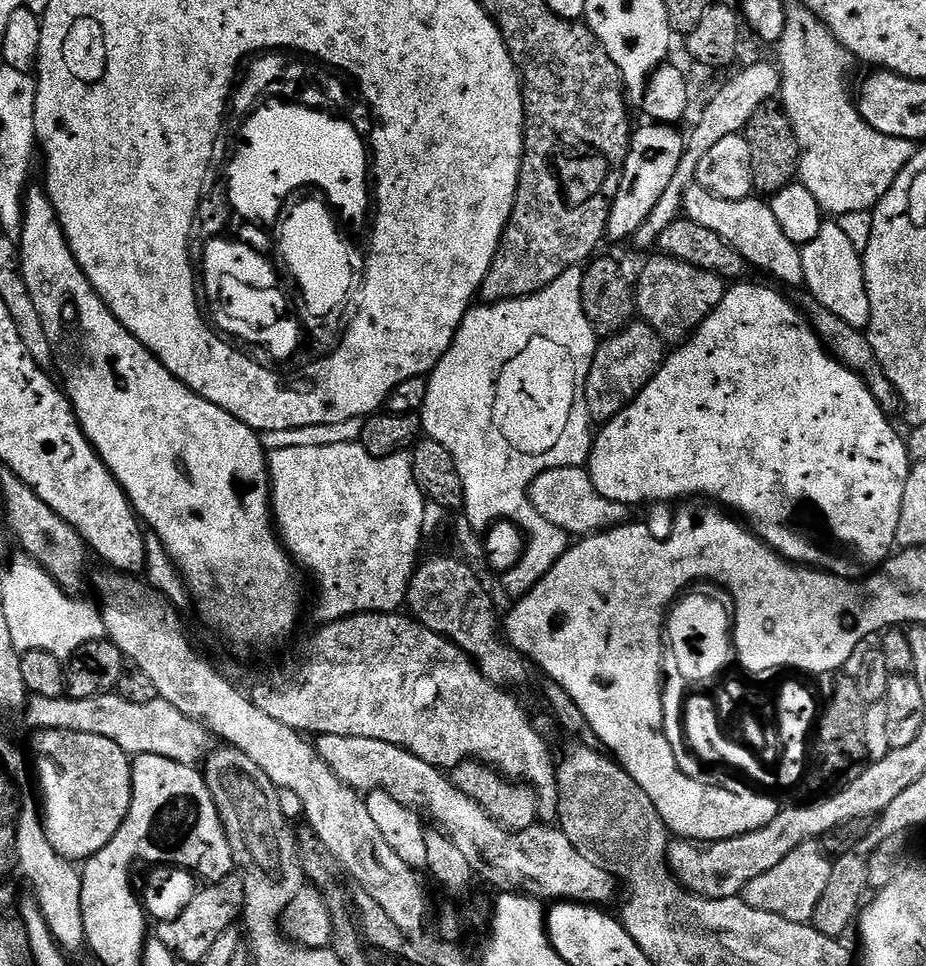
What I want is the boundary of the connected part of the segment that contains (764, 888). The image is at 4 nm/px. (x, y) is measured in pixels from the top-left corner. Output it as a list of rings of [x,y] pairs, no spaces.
[[[815,843],[800,844],[792,852],[778,862],[772,870],[766,870],[766,874],[758,874],[747,886],[745,886],[742,899],[754,910],[766,910],[770,914],[778,914],[790,922],[807,924],[812,919],[812,914],[826,889],[830,879],[832,860],[825,857]]]

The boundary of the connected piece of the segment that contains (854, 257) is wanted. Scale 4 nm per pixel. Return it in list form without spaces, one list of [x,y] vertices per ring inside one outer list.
[[[824,222],[817,236],[801,247],[803,287],[815,300],[822,302],[826,310],[838,314],[838,318],[850,322],[850,326],[864,330],[870,322],[870,298],[866,294],[862,252],[848,237],[847,230],[836,224],[839,223]]]

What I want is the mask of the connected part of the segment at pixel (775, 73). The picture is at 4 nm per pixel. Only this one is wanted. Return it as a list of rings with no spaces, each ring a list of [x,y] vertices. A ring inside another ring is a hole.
[[[775,63],[752,64],[749,68],[742,69],[737,76],[730,77],[717,90],[716,97],[705,106],[704,113],[701,114],[692,136],[690,132],[687,137],[682,162],[678,166],[670,186],[666,186],[666,194],[662,194],[662,198],[658,198],[658,206],[654,206],[654,210],[650,210],[650,218],[646,218],[646,222],[636,232],[634,244],[640,248],[648,248],[651,244],[653,247],[659,241],[662,230],[666,230],[666,226],[670,226],[675,220],[681,219],[684,190],[695,181],[698,162],[702,160],[703,155],[717,142],[722,142],[722,138],[743,133],[744,127],[750,122],[750,114],[754,114],[754,110],[758,110],[758,106],[769,103],[779,91],[780,69]]]

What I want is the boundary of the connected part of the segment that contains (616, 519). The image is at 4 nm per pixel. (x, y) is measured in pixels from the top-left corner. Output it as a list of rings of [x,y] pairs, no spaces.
[[[583,467],[551,468],[538,474],[528,487],[528,500],[546,522],[554,522],[572,538],[583,538],[594,532],[607,532],[629,519],[629,505],[602,498]]]

